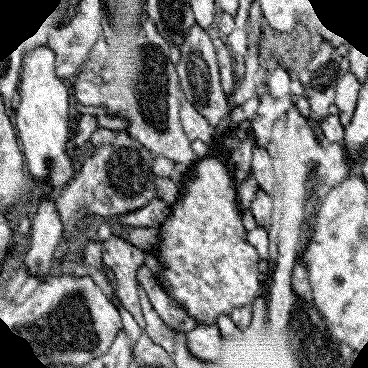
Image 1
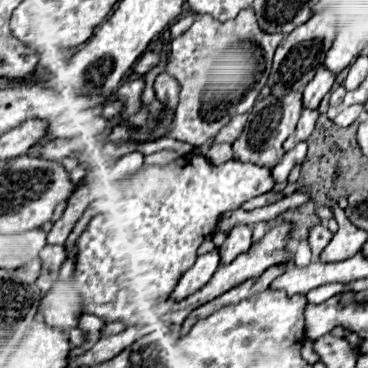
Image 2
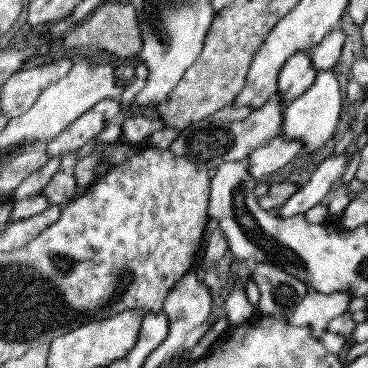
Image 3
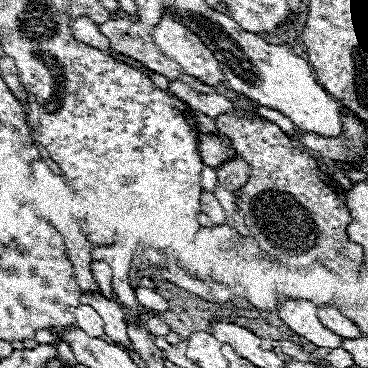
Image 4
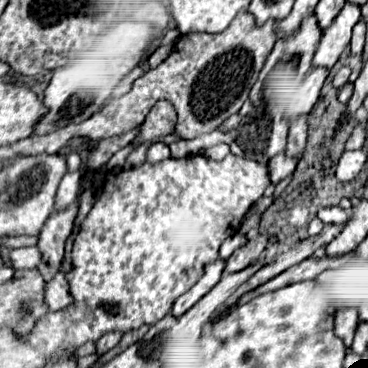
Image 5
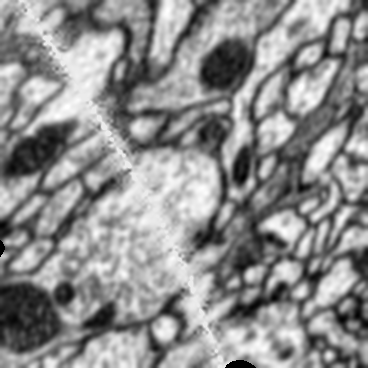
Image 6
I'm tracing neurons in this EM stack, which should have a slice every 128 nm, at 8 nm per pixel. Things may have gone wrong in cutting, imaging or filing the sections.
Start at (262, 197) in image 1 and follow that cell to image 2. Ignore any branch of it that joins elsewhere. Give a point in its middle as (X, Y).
(197, 276)

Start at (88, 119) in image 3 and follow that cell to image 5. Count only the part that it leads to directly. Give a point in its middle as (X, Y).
(18, 203)

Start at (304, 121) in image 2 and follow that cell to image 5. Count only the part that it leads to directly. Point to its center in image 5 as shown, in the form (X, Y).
(297, 142)

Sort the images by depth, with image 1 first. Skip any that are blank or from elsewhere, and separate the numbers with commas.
1, 2, 5, 4, 6, 3

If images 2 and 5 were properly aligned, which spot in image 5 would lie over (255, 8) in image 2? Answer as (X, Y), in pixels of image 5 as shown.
(241, 21)

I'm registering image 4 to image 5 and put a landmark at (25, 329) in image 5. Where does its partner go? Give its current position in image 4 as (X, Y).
(36, 3)

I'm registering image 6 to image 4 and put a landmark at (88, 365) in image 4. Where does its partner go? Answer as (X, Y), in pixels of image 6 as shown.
(350, 292)

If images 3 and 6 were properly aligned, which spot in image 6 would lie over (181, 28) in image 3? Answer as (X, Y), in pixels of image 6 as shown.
(176, 16)

